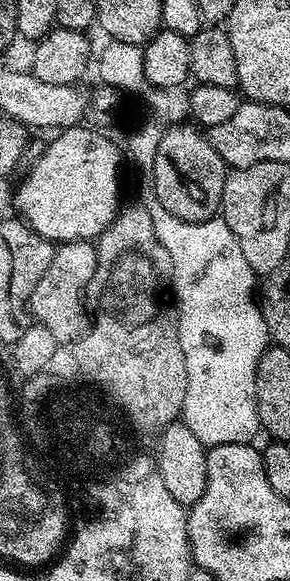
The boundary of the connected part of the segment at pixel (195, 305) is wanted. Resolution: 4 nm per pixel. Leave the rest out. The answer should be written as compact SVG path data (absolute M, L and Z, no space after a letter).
M157 206L150 208L150 217L160 246L164 246L164 250L168 250L168 258L172 258L172 270L174 271L172 296L176 301L178 337L180 338L180 346L184 350L184 362L188 374L188 390L184 394L184 406L180 417L181 423L186 424L188 430L192 430L192 434L196 434L196 438L200 438L200 442L206 445L207 449L224 446L225 444L249 444L255 439L253 436L259 435L260 432L258 399L256 398L256 366L259 358L266 353L268 341L270 340L270 331L262 313L262 305L256 295L256 273L248 266L248 261L244 259L244 253L240 251L240 242L236 242L232 230L228 230L225 220L215 218L204 222L184 222L180 218L176 218L176 214L168 214L168 210Z

